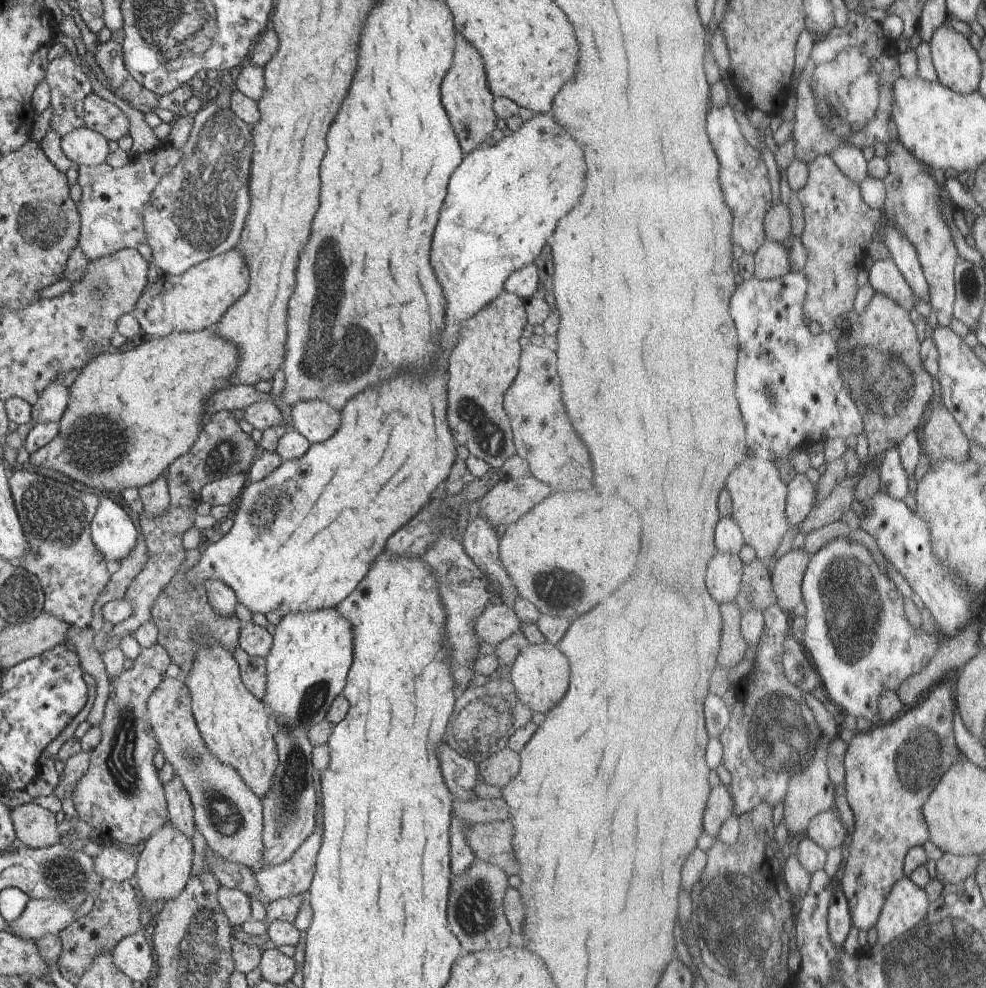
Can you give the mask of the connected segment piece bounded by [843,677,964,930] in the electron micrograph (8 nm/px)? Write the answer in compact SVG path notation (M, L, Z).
M954 677L944 680L944 682L934 687L931 694L926 698L926 700L924 700L924 702L910 708L904 716L900 717L898 720L895 720L893 723L882 723L881 725L876 725L868 732L855 733L851 743L849 744L849 751L846 755L846 764L848 767L846 783L848 785L848 796L850 802L852 803L854 810L857 812L858 824L853 842L850 846L851 855L849 857L849 861L847 862L846 877L843 881L843 886L849 896L855 924L859 929L869 930L870 928L877 926L878 921L882 918L883 912L885 911L885 906L887 900L889 899L890 893L893 891L893 888L907 876L905 866L907 865L909 852L912 851L913 848L925 845L933 838L933 832L931 831L930 823L925 813L925 806L929 803L930 797L937 791L939 784L944 780L945 776L948 774L948 771L958 761L960 761L962 757L964 757L964 752L958 742L956 728L959 708L959 703L957 702L958 691L959 683L954 680Z

